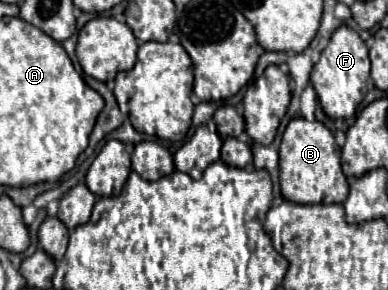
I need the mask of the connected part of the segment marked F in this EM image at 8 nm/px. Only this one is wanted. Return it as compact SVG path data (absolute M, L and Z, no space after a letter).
M341 25L329 39L329 45L323 49L319 63L311 71L311 83L315 87L317 99L323 113L329 119L349 119L357 113L359 103L367 93L369 81L369 53L363 39L347 25Z

